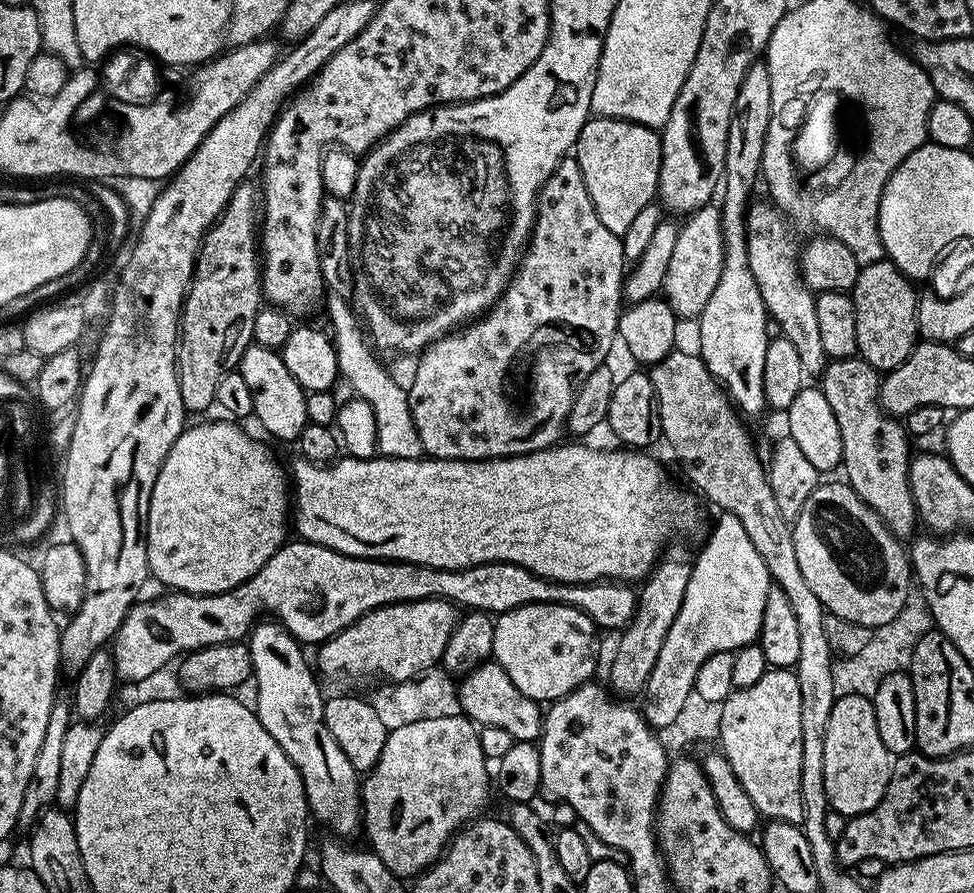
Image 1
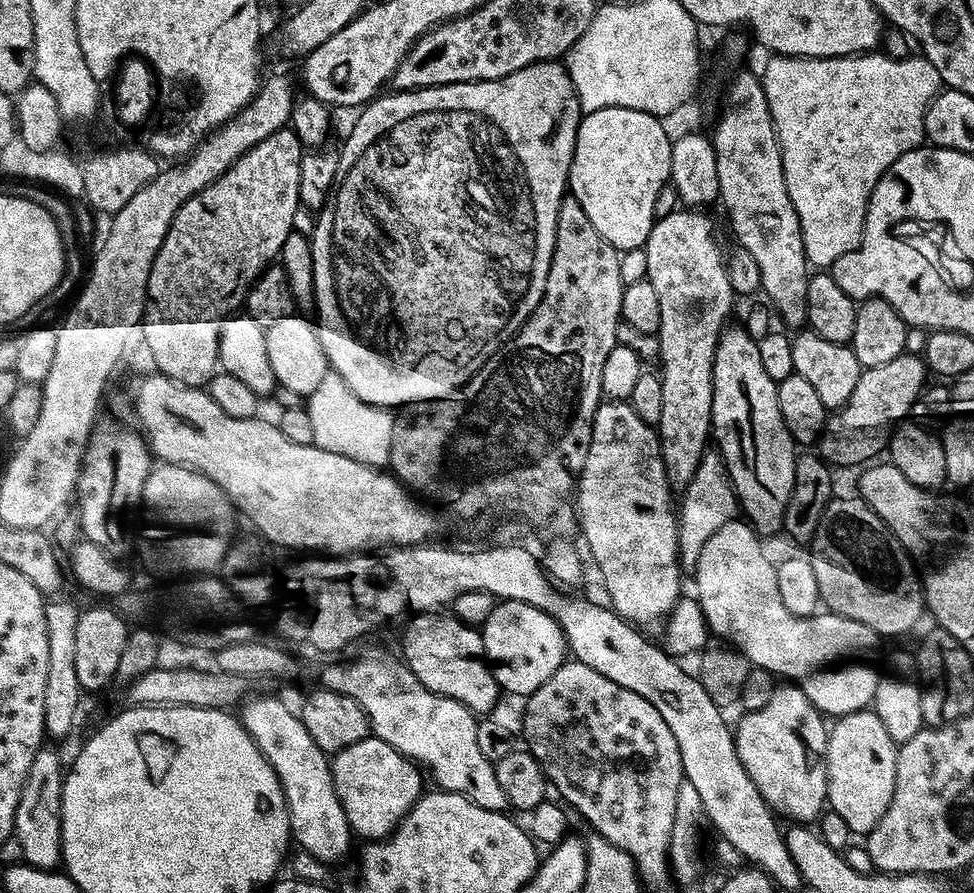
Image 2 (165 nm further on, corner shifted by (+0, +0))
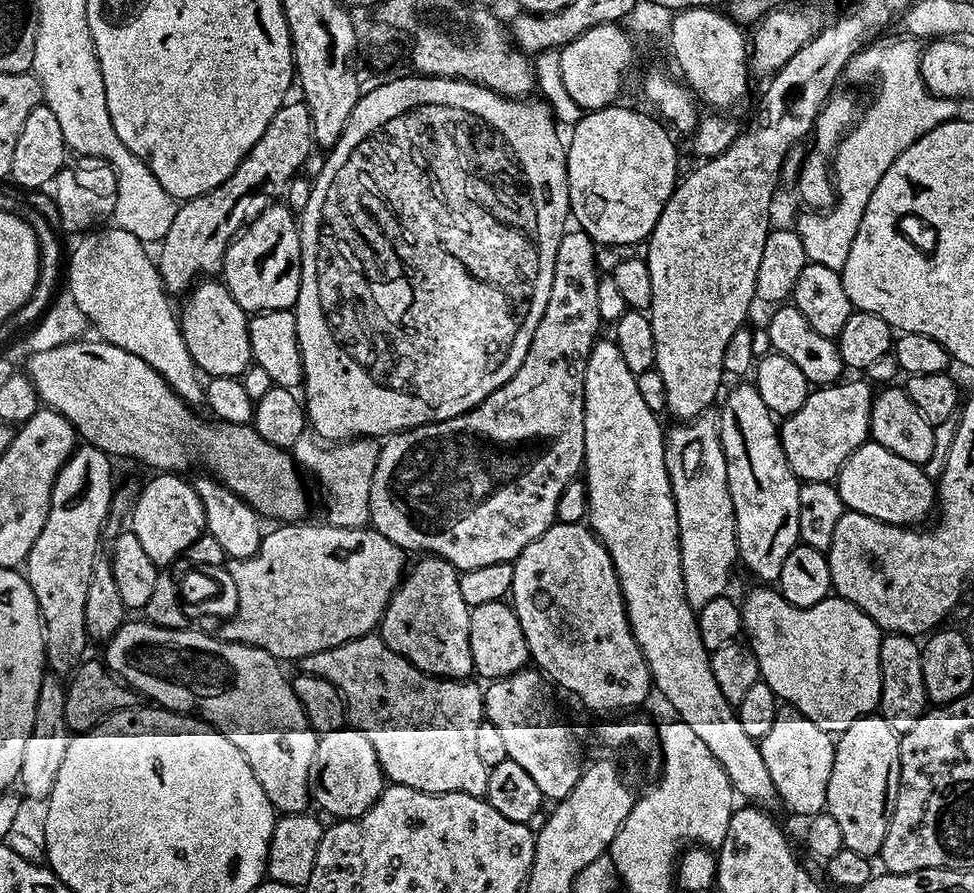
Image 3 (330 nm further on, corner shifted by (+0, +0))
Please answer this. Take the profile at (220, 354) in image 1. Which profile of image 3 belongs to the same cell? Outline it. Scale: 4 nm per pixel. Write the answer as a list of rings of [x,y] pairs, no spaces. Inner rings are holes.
[[[285,102],[270,118],[270,126],[254,142],[254,146],[246,154],[246,158],[214,190],[196,196],[193,200],[183,201],[174,214],[174,222],[170,222],[170,230],[166,230],[164,239],[159,241],[160,281],[165,292],[175,294],[187,293],[201,278],[212,278],[223,269],[224,252],[234,237],[249,222],[256,219],[270,201],[296,176],[296,171],[308,160],[314,151],[311,116],[305,103]]]

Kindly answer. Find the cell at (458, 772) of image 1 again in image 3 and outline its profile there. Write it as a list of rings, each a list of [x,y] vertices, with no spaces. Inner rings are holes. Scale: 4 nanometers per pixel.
[[[345,726],[325,732],[316,742],[314,765],[314,800],[336,820],[350,820],[366,814],[386,787],[386,777],[380,767],[378,754],[362,730]]]

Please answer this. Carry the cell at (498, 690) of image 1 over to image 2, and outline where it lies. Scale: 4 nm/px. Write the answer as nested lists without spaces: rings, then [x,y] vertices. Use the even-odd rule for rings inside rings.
[[[444,610],[421,612],[411,619],[404,628],[402,659],[414,678],[426,690],[462,702],[473,714],[491,713],[488,711],[499,702],[502,689],[484,657],[483,635],[473,625]]]

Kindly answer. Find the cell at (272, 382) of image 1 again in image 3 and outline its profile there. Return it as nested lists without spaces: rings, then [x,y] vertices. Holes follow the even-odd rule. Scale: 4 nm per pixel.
[[[204,278],[187,293],[188,301],[184,304],[184,313],[179,313],[180,333],[184,335],[186,346],[192,360],[201,373],[209,372],[209,377],[241,377],[253,363],[248,333],[249,313],[216,278]]]

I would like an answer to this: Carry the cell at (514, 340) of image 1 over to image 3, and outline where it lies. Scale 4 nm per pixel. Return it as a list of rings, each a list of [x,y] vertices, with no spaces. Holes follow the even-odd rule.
[[[572,230],[565,231],[564,237],[558,242],[558,254],[554,258],[554,282],[550,286],[550,298],[546,302],[546,310],[542,314],[542,318],[534,330],[534,338],[530,342],[530,350],[526,350],[526,358],[522,362],[522,366],[518,366],[516,373],[514,373],[501,388],[494,390],[494,394],[490,394],[481,404],[474,406],[468,412],[458,414],[454,418],[446,418],[437,424],[420,424],[416,428],[405,428],[402,432],[393,432],[380,444],[380,453],[377,456],[377,468],[374,470],[373,482],[370,485],[370,524],[371,527],[376,529],[378,534],[390,538],[390,542],[394,542],[397,548],[403,548],[405,553],[412,554],[412,552],[420,552],[416,554],[439,556],[440,559],[453,564],[461,573],[478,570],[479,567],[493,566],[495,563],[512,564],[522,554],[522,550],[526,550],[526,546],[530,546],[530,542],[534,542],[534,538],[538,538],[542,535],[551,524],[557,523],[556,507],[558,506],[558,502],[562,498],[564,491],[567,490],[569,484],[573,483],[582,472],[582,465],[584,463],[584,371],[588,365],[588,356],[592,352],[592,348],[595,346],[598,337],[601,335],[600,327],[602,327],[600,311],[598,310],[598,286],[600,285],[600,277],[602,275],[601,269],[596,269],[596,251],[598,251],[598,248],[583,230],[575,231],[576,232],[572,232]]]

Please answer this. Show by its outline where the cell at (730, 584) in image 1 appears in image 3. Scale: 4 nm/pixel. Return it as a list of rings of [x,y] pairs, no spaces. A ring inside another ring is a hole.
[[[756,586],[752,593],[745,600],[742,600],[742,615],[744,618],[743,631],[748,632],[746,637],[747,643],[750,645],[752,652],[758,658],[758,666],[760,667],[760,675],[763,683],[770,686],[770,690],[774,690],[774,694],[781,701],[784,700],[789,704],[789,709],[795,710],[799,715],[810,718],[810,722],[814,722],[814,726],[818,726],[822,730],[826,730],[830,734],[839,734],[853,724],[858,718],[867,716],[877,711],[880,702],[880,642],[882,639],[882,629],[867,616],[861,608],[854,607],[850,601],[841,600],[839,598],[829,598],[823,600],[818,605],[818,613],[811,608],[799,608],[790,602],[786,602],[779,591],[772,586]]]

